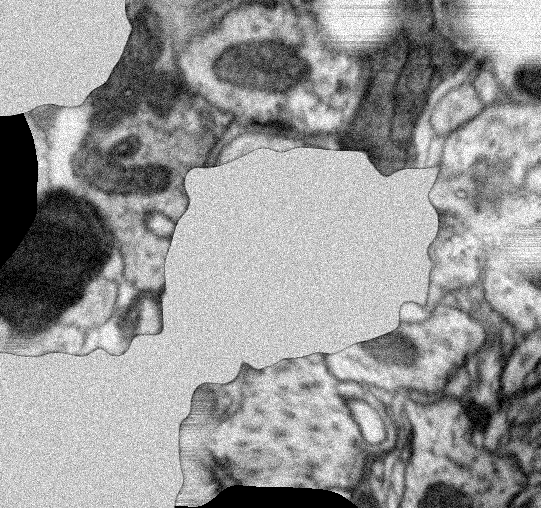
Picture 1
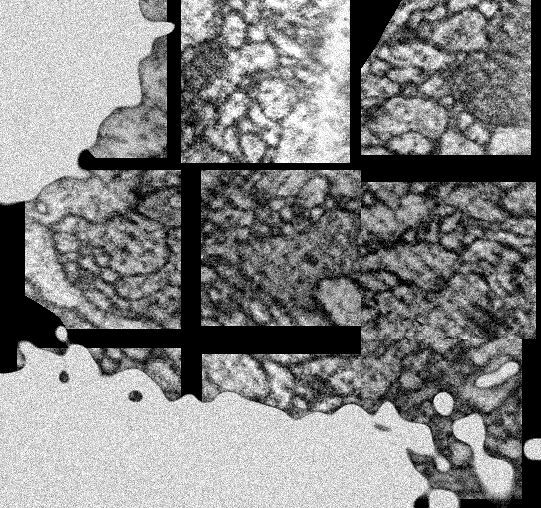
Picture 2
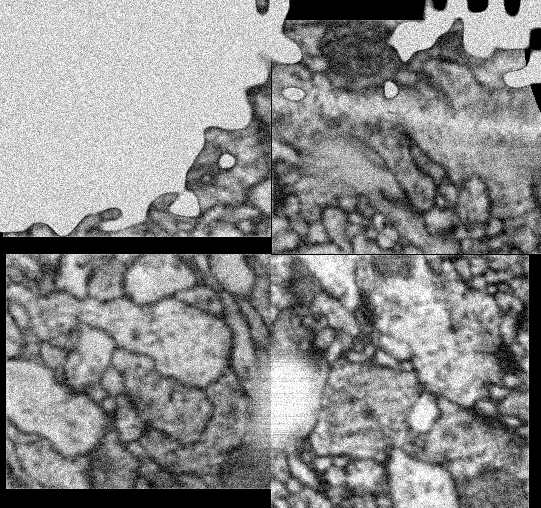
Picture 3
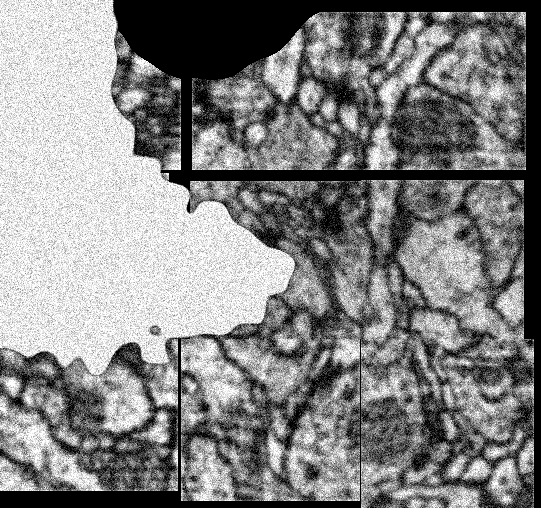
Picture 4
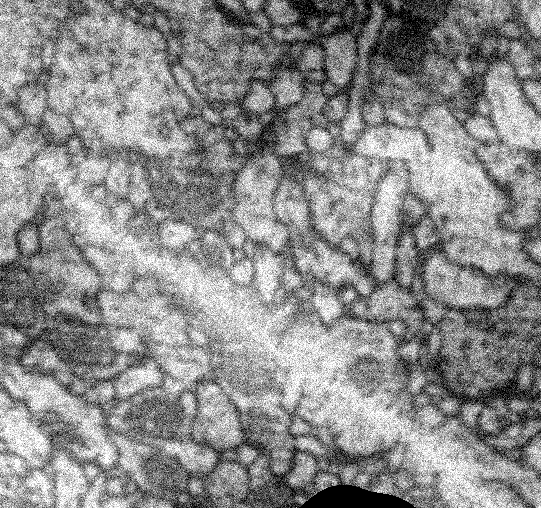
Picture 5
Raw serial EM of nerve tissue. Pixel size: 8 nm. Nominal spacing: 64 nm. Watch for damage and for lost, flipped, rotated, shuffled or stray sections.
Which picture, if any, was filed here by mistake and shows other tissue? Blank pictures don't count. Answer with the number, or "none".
1

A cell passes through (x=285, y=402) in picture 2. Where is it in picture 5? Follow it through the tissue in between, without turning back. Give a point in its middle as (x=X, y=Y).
(x=145, y=375)

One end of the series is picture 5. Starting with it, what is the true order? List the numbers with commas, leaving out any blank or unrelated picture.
5, 4, 3, 2

